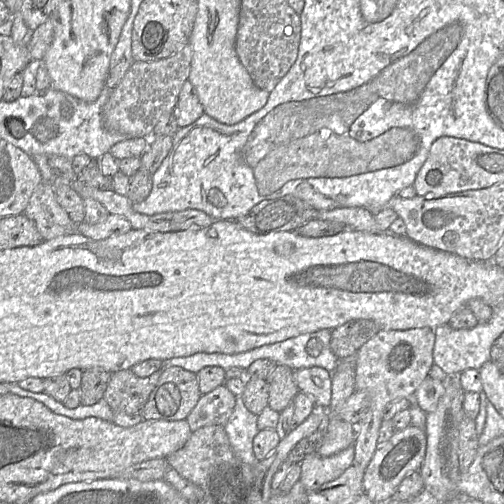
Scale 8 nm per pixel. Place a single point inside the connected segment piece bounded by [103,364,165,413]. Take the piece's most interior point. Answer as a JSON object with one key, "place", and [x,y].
{"place":[126,392]}

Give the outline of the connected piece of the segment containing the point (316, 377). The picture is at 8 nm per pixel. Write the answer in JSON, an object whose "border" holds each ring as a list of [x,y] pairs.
{"border":[[[322,367],[303,368],[294,371],[299,391],[308,394],[316,408],[327,409],[332,396],[331,374]]]}

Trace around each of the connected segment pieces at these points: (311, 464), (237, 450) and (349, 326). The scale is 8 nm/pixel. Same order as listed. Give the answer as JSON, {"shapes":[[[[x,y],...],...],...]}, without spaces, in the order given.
{"shapes":[[[[354,445],[339,453],[323,457],[317,452],[307,455],[301,462],[301,482],[306,490],[313,491],[325,483],[339,478],[354,461]]],[[[236,396],[233,413],[224,428],[236,457],[254,466],[258,462],[253,453],[253,439],[259,432],[257,415],[246,408],[241,396]]],[[[370,319],[348,321],[332,330],[331,350],[338,359],[356,354],[379,330],[378,324]]]]}

